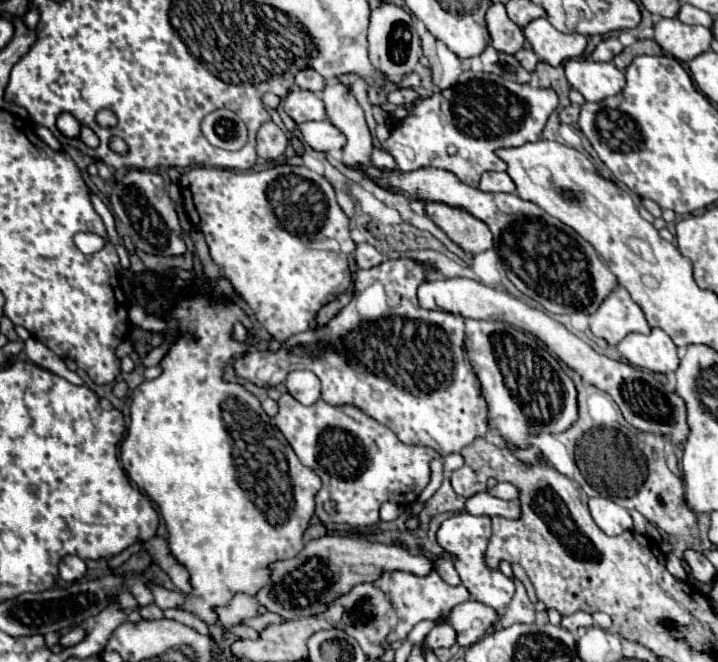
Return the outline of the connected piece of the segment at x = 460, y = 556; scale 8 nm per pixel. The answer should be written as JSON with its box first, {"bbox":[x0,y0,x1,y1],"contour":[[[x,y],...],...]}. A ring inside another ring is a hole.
{"bbox":[437,512,515,610],"contour":[[[461,512],[461,514],[453,514],[449,516],[439,532],[437,532],[437,542],[439,546],[455,556],[455,568],[461,576],[461,582],[463,586],[469,590],[471,598],[495,608],[495,610],[501,610],[505,606],[509,606],[509,602],[513,600],[515,596],[515,582],[511,578],[507,578],[501,570],[493,570],[493,568],[487,568],[485,560],[483,560],[483,552],[487,552],[487,544],[491,540],[491,520],[487,516],[471,516],[467,512]]]}

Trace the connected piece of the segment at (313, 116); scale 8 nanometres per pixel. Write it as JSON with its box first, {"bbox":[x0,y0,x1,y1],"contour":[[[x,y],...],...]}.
{"bbox":[285,88,325,122],"contour":[[[293,88],[289,96],[285,98],[285,112],[297,122],[309,122],[309,120],[325,120],[325,108],[323,100],[315,92],[307,92],[301,88]]]}

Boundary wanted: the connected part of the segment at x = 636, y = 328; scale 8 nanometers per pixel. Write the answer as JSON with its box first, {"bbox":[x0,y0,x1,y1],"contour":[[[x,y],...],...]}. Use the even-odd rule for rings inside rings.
{"bbox":[589,286,651,346],"contour":[[[621,286],[605,298],[605,302],[595,314],[589,316],[589,326],[595,336],[607,340],[611,346],[617,346],[631,332],[651,332],[643,310],[631,300],[629,292]]]}

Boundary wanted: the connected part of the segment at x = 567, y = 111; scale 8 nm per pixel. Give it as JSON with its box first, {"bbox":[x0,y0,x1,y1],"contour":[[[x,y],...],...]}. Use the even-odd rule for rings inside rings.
{"bbox":[559,104,579,126],"contour":[[[571,104],[571,106],[567,106],[567,108],[563,108],[563,110],[559,112],[559,120],[561,120],[563,124],[577,126],[577,118],[579,118],[579,106],[575,106],[575,104]]]}

